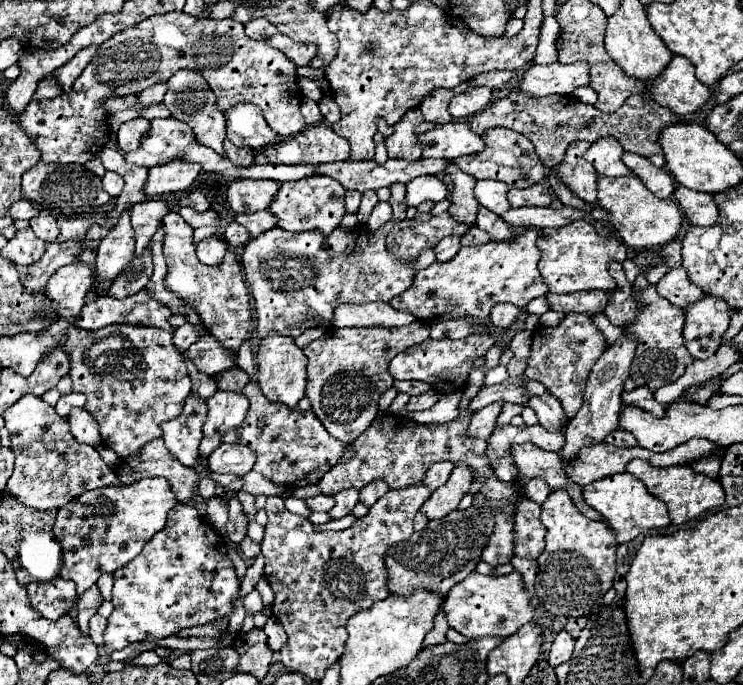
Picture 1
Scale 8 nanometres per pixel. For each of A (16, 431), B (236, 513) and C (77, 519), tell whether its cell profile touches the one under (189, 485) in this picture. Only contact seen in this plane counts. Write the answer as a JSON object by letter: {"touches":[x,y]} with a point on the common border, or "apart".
{"A":{"touches":[117,476]},"B":"apart","C":{"touches":[155,476]}}

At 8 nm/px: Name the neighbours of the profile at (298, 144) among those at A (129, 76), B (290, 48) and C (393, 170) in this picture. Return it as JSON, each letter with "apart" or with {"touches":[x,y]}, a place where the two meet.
{"A":{"touches":[295,133]},"B":"apart","C":{"touches":[332,162]}}

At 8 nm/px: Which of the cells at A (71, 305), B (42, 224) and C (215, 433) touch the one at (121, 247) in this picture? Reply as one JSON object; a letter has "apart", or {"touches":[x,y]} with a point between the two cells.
{"A":{"touches":[92,278]},"B":"apart","C":"apart"}

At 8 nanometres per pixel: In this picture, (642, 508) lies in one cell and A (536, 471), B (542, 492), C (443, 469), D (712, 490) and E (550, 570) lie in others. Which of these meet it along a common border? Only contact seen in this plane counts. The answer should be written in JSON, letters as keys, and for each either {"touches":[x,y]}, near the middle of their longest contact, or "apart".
{"A":{"touches":[590,505]},"B":"apart","C":"apart","D":{"touches":[650,493]},"E":{"touches":[612,531]}}

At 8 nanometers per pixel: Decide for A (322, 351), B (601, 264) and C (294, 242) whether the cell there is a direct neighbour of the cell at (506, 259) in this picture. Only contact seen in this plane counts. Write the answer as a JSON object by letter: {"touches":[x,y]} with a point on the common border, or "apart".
{"A":{"touches":[424,321]},"B":{"touches":[538,261]},"C":{"touches":[412,280]}}

